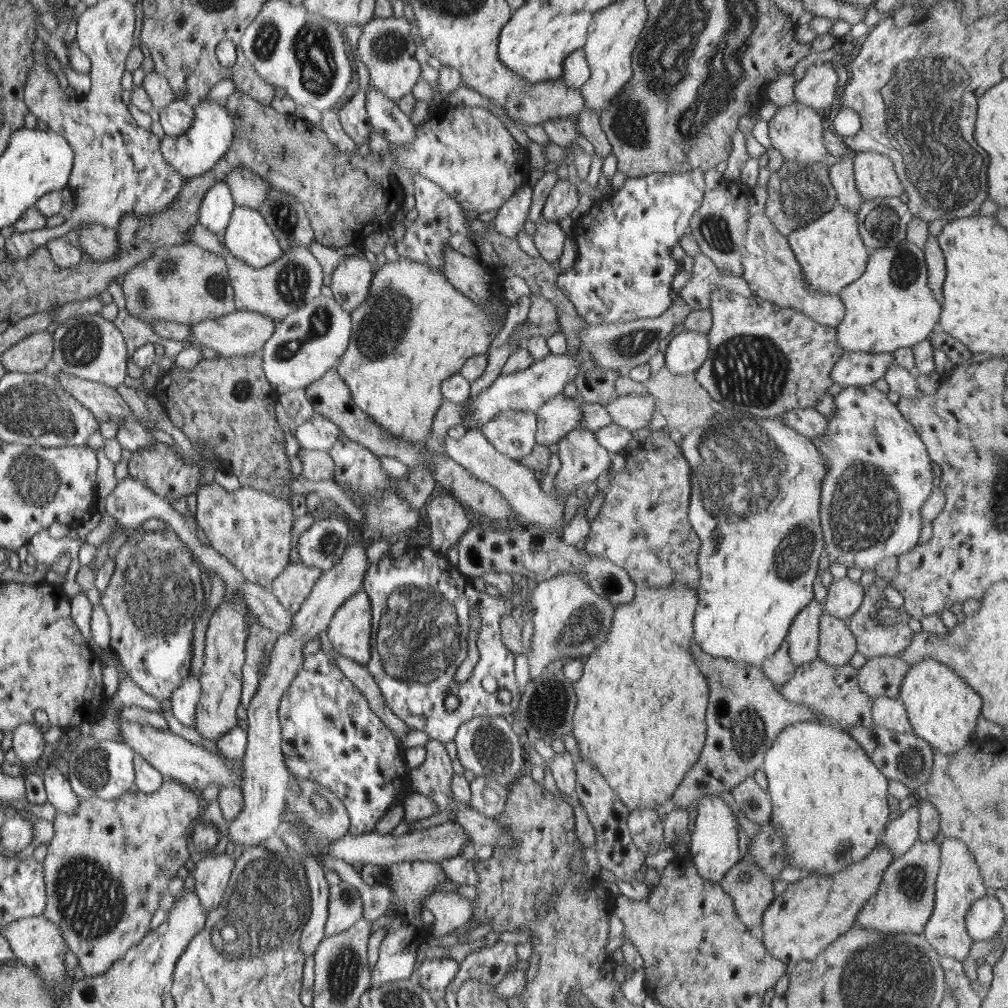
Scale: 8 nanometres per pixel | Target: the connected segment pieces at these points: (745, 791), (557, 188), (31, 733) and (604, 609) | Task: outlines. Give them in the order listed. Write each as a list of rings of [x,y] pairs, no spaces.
[[[745,777],[728,792],[731,793],[739,812],[751,822],[768,822],[770,820],[770,800],[764,790],[753,781],[753,777]]]
[[[573,177],[562,180],[557,179],[555,185],[547,195],[540,211],[540,219],[547,223],[559,223],[564,216],[577,206],[578,193]]]
[[[21,724],[12,730],[12,750],[23,763],[31,765],[43,752],[43,738],[35,724]]]
[[[577,574],[552,576],[536,583],[531,590],[527,609],[527,612],[532,613],[531,620],[534,623],[534,631],[531,632],[531,640],[526,650],[529,672],[532,675],[542,673],[544,666],[551,660],[568,661],[579,656],[587,656],[596,645],[603,642],[604,636],[607,636],[614,612],[612,605],[608,600],[595,594],[585,579],[578,577]]]

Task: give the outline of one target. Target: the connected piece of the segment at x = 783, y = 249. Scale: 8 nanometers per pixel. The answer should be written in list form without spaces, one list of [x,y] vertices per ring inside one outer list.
[[[754,185],[749,196],[750,205],[747,207],[747,229],[744,234],[744,251],[740,263],[742,278],[748,284],[752,295],[758,296],[767,302],[779,307],[793,308],[803,313],[816,323],[832,326],[843,318],[844,304],[836,294],[822,293],[812,289],[804,283],[804,276],[799,263],[788,246],[784,237],[771,221],[764,215],[764,202],[766,200],[766,187]]]

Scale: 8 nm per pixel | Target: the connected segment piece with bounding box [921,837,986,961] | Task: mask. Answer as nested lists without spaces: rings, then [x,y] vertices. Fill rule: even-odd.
[[[939,837],[939,864],[934,882],[934,908],[921,935],[936,951],[938,956],[949,956],[957,961],[967,958],[973,939],[965,929],[965,912],[981,896],[986,895],[985,887],[978,876],[978,868],[966,844],[954,837]]]

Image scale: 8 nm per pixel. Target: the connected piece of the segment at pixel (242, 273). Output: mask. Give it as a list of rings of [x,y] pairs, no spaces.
[[[198,223],[185,235],[188,242],[214,252],[226,260],[230,281],[234,285],[236,311],[258,312],[278,322],[290,312],[300,309],[305,303],[320,295],[319,288],[321,288],[321,282],[325,282],[325,278],[321,278],[322,267],[309,253],[308,247],[296,246],[289,252],[284,252],[283,256],[274,263],[266,267],[253,268],[232,255],[222,243],[220,235],[206,230]]]

